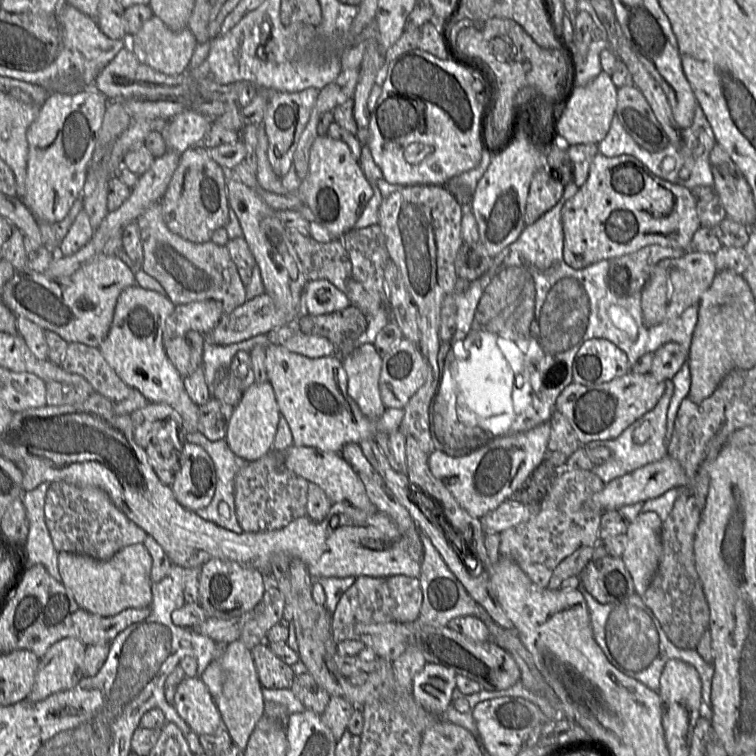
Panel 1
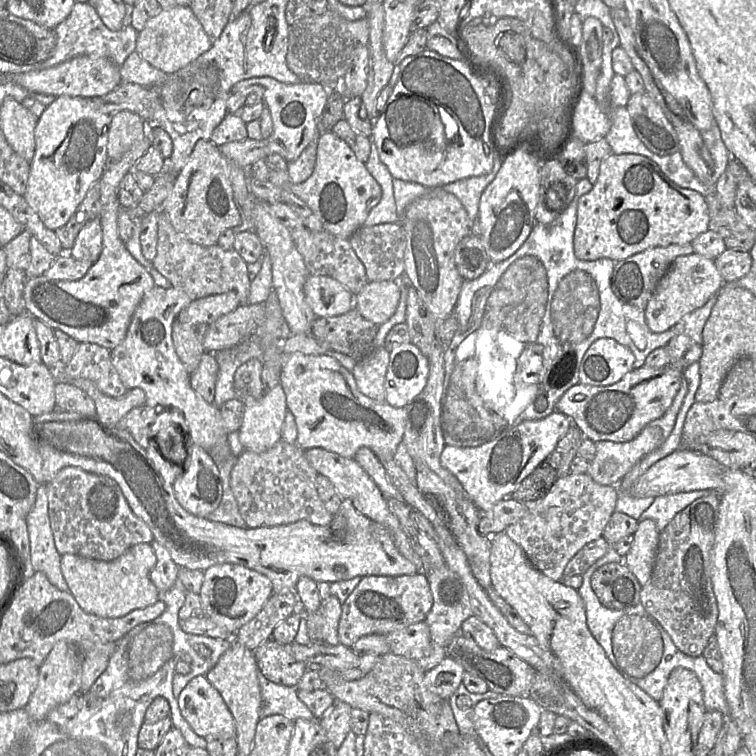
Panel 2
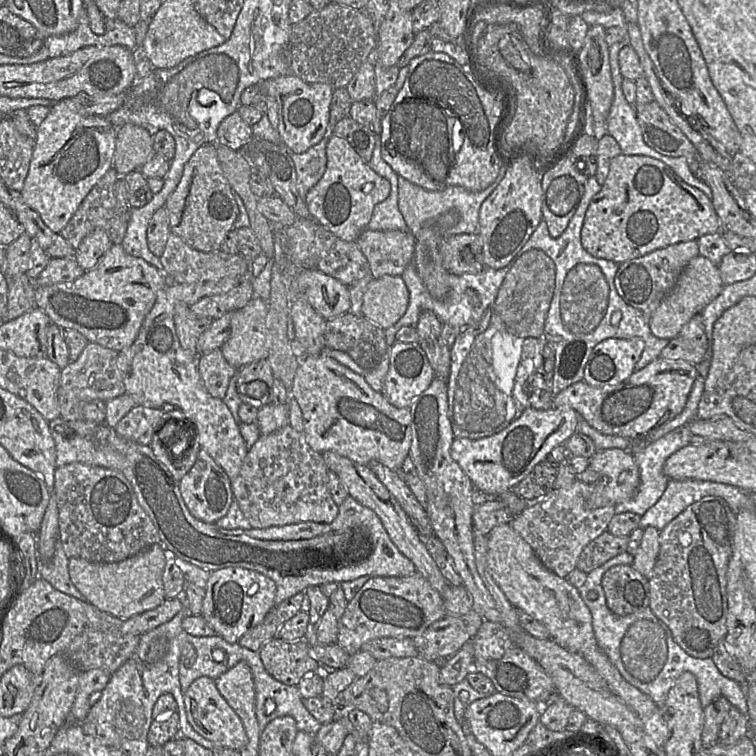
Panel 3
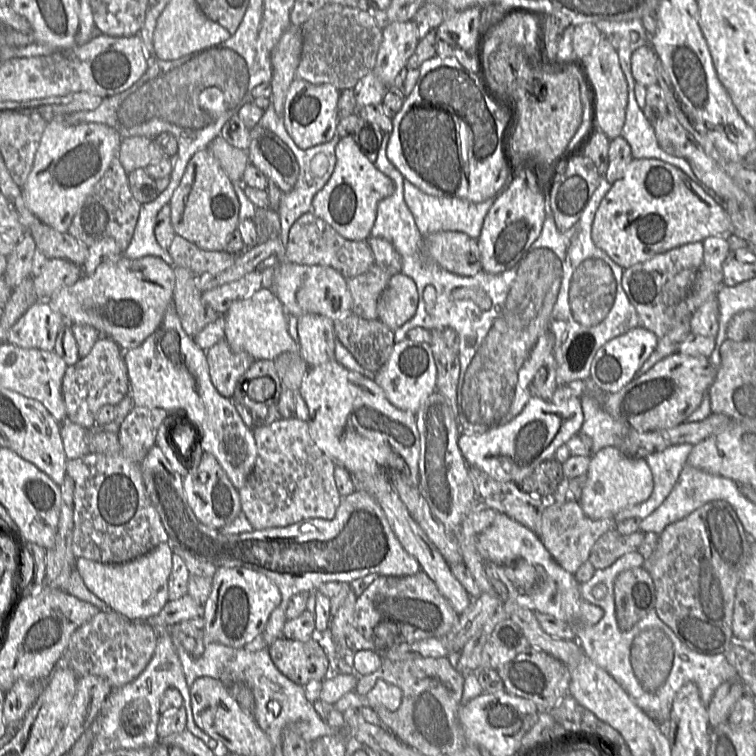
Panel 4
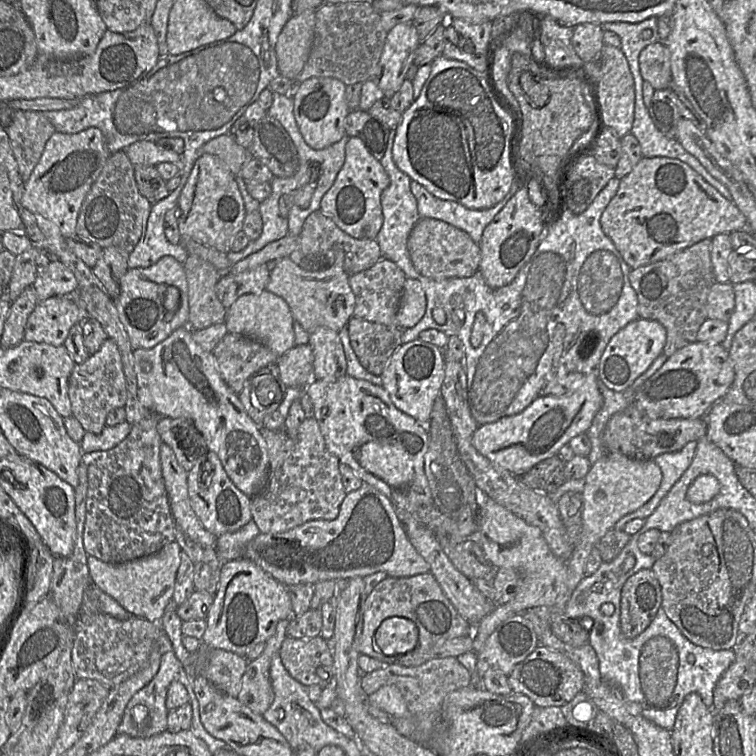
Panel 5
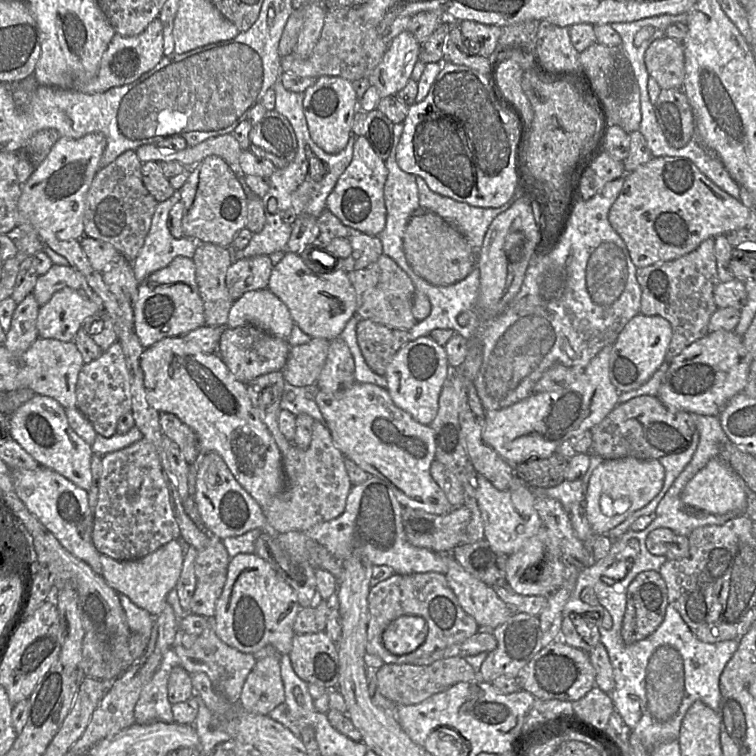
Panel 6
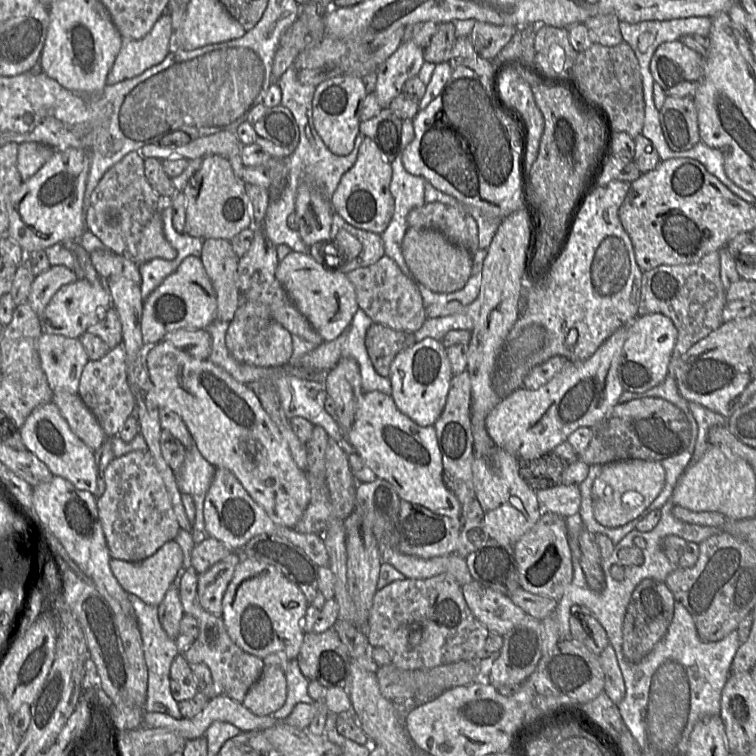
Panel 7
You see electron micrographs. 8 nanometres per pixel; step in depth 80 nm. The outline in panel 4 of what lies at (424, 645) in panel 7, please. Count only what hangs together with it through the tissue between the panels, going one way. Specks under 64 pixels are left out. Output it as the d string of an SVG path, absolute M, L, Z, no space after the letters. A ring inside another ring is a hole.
M424 571L409 576L379 576L357 597L347 645L352 651L374 651L382 660L424 658L410 656L409 645L420 640L443 637L454 627L458 618L459 615ZM381 622L395 623L398 634L389 649L377 652L374 630Z

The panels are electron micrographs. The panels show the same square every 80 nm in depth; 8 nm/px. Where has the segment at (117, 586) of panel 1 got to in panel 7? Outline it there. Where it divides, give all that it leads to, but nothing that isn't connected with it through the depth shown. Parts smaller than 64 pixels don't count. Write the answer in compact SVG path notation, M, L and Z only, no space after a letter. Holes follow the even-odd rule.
M173 539L164 543L152 556L142 561L130 562L112 558L109 564L113 575L125 591L136 595L148 604L158 607L167 590L179 573L182 572L183 551Z

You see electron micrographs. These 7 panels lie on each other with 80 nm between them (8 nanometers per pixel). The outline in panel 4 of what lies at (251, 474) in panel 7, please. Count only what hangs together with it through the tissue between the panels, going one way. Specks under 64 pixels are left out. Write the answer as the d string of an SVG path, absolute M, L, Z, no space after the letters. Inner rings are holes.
M173 303L167 309L159 327L140 346L124 351L123 360L129 379L129 396L135 406L163 408L189 423L194 429L193 440L196 438L201 448L218 460L234 487L241 489L250 477L257 457L253 430L244 423L232 400L222 396L213 385L206 351L184 331Z

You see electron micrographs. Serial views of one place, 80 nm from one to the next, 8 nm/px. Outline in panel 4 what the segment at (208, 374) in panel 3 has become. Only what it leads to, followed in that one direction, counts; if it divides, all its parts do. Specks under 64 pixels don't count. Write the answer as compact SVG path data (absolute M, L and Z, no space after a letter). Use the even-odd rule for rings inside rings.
M225 338L206 350L206 358L211 381L226 398L234 396L239 378L255 362L247 352L234 352Z

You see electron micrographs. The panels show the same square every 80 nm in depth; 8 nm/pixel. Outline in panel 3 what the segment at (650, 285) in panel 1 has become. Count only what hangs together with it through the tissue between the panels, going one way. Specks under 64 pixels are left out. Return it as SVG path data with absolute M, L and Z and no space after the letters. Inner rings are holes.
M701 255L694 257L682 270L675 286L649 317L649 328L652 334L668 341L678 337L682 327L695 315L701 313L719 295L723 287L718 266Z

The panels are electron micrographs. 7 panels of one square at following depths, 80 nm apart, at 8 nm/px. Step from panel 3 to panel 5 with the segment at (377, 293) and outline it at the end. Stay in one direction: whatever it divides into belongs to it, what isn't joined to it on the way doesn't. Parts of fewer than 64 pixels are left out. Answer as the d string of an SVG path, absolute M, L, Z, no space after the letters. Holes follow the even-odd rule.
M407 278L404 284L399 308L395 318L395 326L408 329L415 326L424 316L427 299L419 281Z

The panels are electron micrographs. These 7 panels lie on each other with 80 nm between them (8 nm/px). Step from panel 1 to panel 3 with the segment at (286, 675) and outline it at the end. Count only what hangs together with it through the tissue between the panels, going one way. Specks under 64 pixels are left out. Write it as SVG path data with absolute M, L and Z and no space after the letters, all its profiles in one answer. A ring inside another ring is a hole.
M274 637L268 640L259 650L259 654L265 669L278 681L297 686L300 681L317 671L320 663L310 656L312 644L306 640L286 641Z

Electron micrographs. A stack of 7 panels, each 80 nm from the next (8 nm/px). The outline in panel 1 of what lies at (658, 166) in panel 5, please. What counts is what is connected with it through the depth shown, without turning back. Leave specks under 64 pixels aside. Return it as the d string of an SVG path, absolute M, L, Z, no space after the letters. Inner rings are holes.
M598 153L590 165L587 181L561 210L563 259L568 266L583 269L601 260L621 257L650 245L691 251L692 238L701 227L697 202L690 189L659 178L633 156L606 157Z

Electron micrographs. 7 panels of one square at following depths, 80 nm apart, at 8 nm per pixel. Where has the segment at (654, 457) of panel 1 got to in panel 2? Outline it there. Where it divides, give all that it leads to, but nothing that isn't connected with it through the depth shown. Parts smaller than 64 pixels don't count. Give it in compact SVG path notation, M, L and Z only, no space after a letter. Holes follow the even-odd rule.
M683 378L681 387L677 392L671 406L665 412L665 414L650 422L634 439L627 442L613 442L613 441L598 441L596 442L596 457L593 461L590 461L587 469L587 474L597 483L601 485L616 486L626 476L633 466L645 455L659 447L669 436L673 430L676 422L677 414L680 410L684 397L688 390L688 384ZM606 462L615 462L617 469L613 473L604 472L604 464Z

